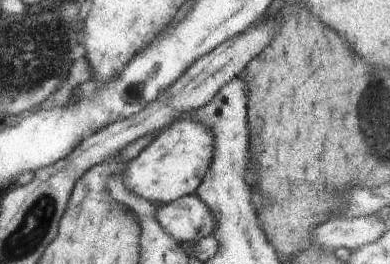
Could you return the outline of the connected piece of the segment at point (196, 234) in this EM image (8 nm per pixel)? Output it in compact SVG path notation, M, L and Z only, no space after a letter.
M197 194L183 196L168 204L157 205L155 219L179 243L193 243L213 233L215 219Z

